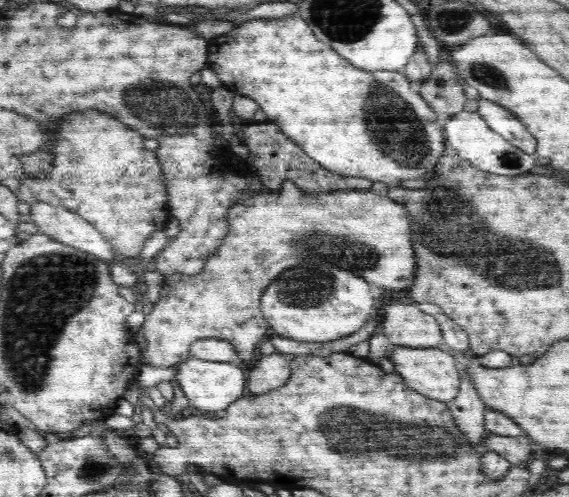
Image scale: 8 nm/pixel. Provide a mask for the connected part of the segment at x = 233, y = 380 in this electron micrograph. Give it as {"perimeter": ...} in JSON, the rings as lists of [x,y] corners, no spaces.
{"perimeter":[[[197,358],[185,359],[177,366],[178,373],[173,383],[180,385],[184,391],[189,405],[197,411],[212,414],[215,411],[227,409],[243,393],[247,392],[246,385],[248,377],[238,365],[223,363],[223,361],[203,361]]]}

